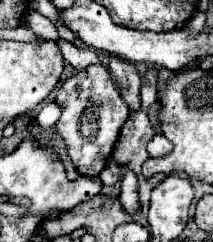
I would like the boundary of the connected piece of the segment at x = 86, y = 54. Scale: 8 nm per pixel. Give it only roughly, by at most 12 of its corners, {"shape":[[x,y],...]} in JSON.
{"shape":[[61,38],[56,43],[64,60],[77,71],[101,65],[89,48],[78,48]]}

